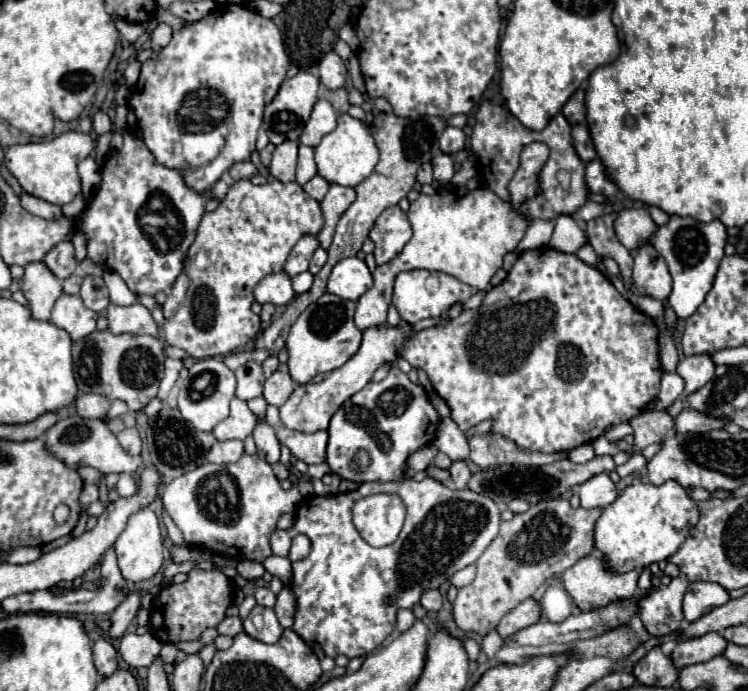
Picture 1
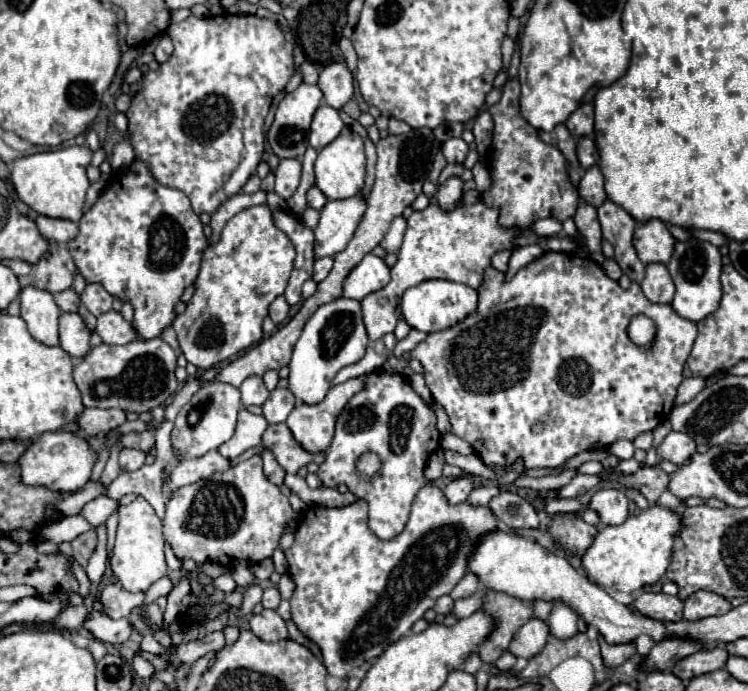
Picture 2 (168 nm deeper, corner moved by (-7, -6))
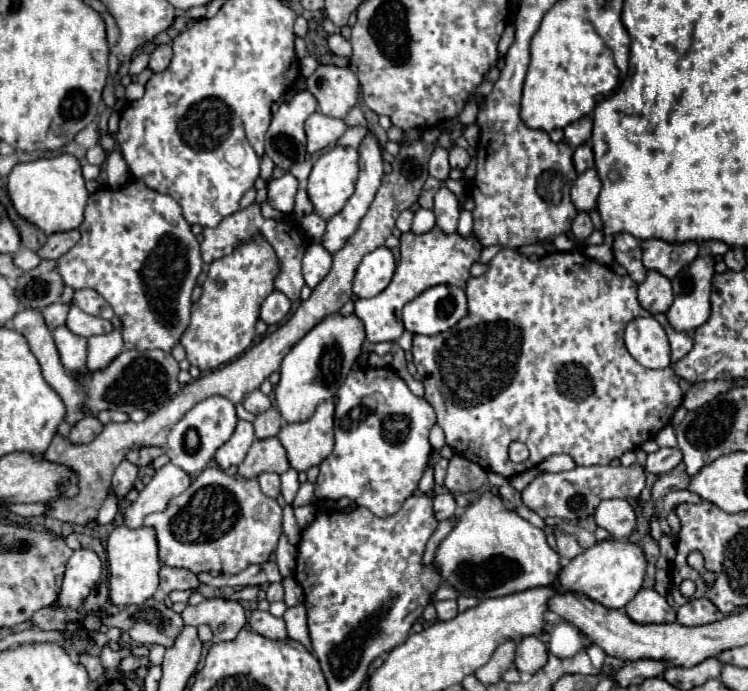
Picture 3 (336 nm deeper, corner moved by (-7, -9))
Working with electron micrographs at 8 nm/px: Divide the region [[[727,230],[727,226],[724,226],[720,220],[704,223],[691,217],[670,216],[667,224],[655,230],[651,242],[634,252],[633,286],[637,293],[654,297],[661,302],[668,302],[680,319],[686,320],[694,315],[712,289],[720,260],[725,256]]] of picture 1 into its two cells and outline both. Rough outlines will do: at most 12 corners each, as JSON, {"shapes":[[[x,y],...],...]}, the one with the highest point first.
{"shapes":[[[670,216],[650,243],[672,276],[666,302],[694,315],[725,256],[727,230]],[[651,243],[634,252],[633,286],[665,302],[672,276]]]}

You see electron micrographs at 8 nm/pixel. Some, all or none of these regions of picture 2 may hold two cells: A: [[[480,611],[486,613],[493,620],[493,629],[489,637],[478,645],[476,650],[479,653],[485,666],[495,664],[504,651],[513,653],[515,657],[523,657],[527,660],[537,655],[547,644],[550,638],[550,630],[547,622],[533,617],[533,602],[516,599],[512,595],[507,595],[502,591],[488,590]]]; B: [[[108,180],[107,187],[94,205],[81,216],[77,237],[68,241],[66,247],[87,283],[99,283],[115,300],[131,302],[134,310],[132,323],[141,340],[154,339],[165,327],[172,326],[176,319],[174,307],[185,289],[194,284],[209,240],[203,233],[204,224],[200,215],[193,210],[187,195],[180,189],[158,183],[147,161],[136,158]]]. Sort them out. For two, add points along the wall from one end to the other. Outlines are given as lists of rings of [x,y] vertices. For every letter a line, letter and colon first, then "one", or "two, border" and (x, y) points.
A: two, border (532, 617), (515, 632), (510, 639), (508, 649)
B: one

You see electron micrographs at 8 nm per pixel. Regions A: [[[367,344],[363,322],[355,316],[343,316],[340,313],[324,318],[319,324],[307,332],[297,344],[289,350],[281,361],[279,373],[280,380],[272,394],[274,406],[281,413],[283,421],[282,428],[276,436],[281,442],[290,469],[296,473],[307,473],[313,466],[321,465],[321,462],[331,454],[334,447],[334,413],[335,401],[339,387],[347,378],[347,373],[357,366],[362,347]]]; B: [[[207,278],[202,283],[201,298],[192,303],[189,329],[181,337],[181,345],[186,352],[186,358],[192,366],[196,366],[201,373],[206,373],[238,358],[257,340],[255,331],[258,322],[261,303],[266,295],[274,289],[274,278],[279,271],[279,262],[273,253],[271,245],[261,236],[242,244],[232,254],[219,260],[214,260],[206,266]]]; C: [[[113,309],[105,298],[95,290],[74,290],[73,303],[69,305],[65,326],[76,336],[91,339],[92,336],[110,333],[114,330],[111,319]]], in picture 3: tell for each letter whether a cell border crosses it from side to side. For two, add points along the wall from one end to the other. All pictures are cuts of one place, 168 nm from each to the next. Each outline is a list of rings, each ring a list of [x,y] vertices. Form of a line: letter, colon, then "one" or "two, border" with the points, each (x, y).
A: two, border (333, 400), (323, 401), (305, 421), (283, 423)
B: one
C: two, border (73, 303), (86, 313), (103, 317), (109, 321)

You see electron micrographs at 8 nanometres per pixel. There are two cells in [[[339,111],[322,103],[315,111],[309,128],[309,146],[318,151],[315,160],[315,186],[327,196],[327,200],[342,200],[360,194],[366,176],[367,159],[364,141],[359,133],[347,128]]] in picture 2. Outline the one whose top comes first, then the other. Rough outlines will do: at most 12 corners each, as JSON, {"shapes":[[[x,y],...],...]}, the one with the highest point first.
{"shapes":[[[322,103],[309,128],[319,151],[346,128],[339,111]],[[346,127],[318,151],[315,186],[327,200],[355,197],[367,159]]]}

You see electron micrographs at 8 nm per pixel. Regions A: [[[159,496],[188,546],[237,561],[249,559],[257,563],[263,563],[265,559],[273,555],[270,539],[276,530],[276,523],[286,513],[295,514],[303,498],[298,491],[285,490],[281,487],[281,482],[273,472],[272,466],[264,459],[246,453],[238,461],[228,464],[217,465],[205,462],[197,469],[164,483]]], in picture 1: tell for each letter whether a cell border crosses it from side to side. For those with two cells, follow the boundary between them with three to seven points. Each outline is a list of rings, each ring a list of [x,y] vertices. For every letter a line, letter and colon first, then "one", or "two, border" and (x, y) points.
A: one

